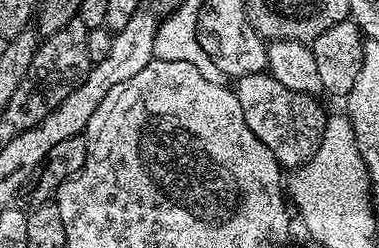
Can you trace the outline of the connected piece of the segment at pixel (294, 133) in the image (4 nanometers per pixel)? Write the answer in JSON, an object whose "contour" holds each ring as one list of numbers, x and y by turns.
{"contour":[[269,72,244,75,237,79,236,84,238,84,236,85,238,103,244,112,244,124,252,128,252,136,256,136,256,140,260,140,260,144,264,144,264,148,272,152,279,166,283,168,300,167,318,151,326,131,328,114,327,111,322,111,322,106,318,103,319,99,315,95,292,91,291,88,280,84,280,81,274,79]]}

